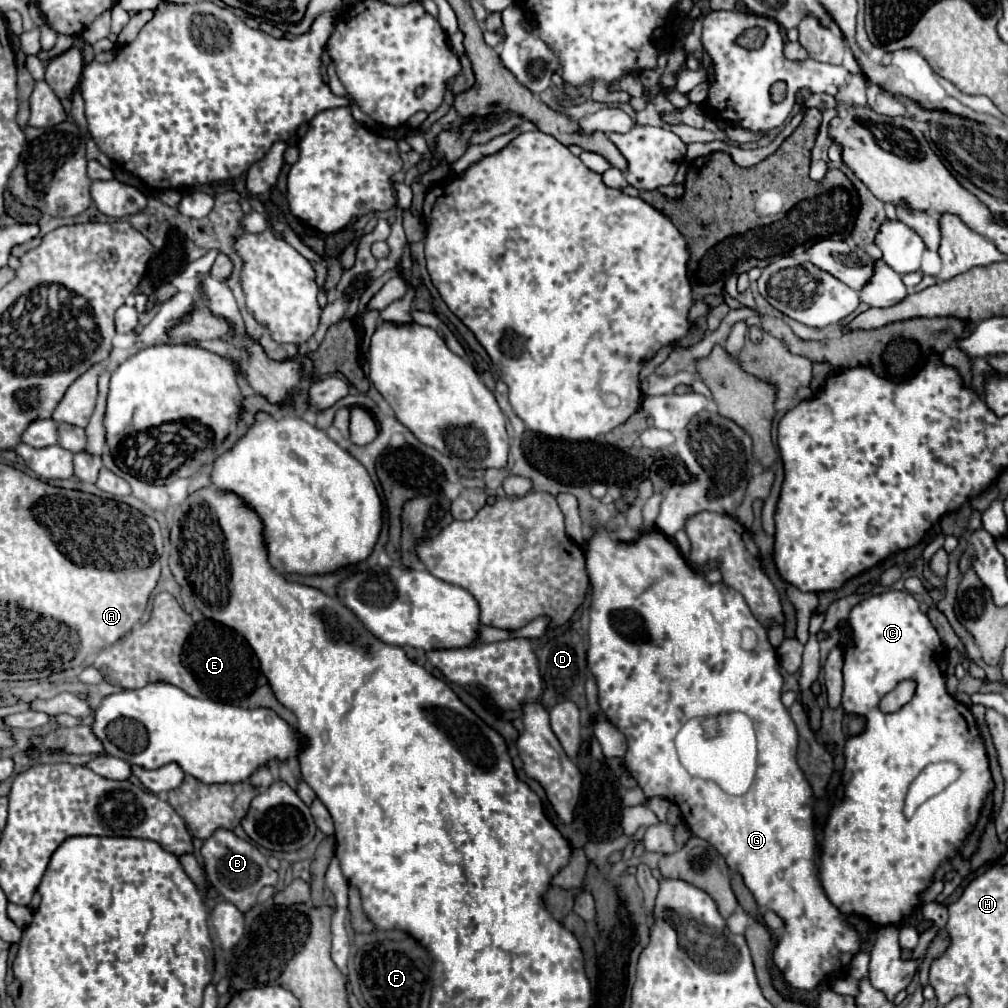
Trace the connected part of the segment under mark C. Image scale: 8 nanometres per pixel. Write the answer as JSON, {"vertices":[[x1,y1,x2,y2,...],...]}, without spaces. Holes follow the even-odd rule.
{"vertices":[[883,591,873,595,851,609,849,615,851,639,844,649,843,693,841,707,847,715,859,715,865,719,865,729,845,741,845,797,829,811,823,841,821,841,821,869,819,877,829,901,845,915,865,915,873,927,899,925,921,903,921,893,929,887,933,873,945,861,959,855,965,839,975,829,979,815,985,807,985,799,993,793,993,779,985,741,977,729,971,711,953,699,945,689,945,669,949,661,949,649,939,639,939,633,931,625,927,613,921,611,919,601,905,591],[913,679,917,691,913,699,895,713,883,713,879,709,881,699,893,691,901,681],[955,761,963,773,957,785,943,789,939,795,927,799,911,819,903,817,903,799,909,783,927,763]]}

